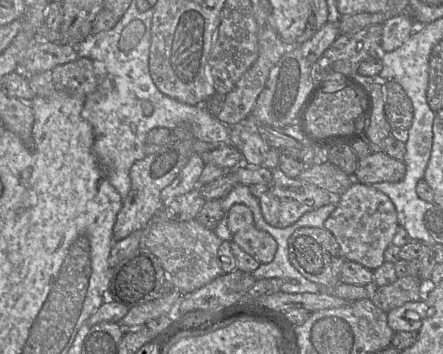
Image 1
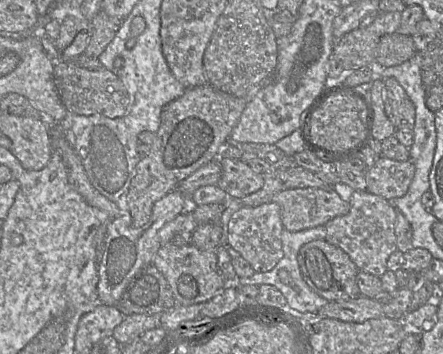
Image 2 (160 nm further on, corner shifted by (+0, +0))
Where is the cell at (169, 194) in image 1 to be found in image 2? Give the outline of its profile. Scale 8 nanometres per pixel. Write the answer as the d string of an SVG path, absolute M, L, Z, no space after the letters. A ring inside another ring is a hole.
M177 189L169 192L154 203L149 221L142 227L135 228L132 226L127 194L122 194L119 197L115 202L119 209L119 214L109 221L103 249L99 253L97 293L100 303L115 306L134 275L145 265L152 263L160 248L160 229L184 211L186 198Z

